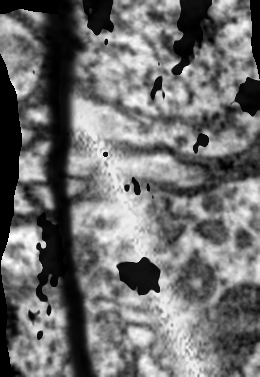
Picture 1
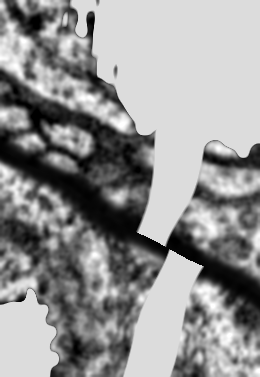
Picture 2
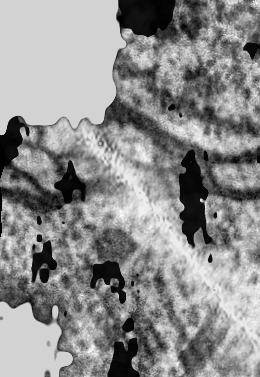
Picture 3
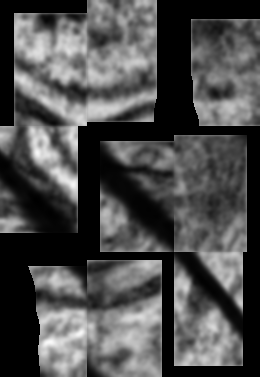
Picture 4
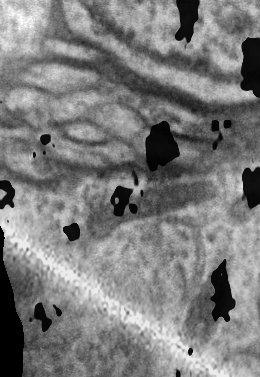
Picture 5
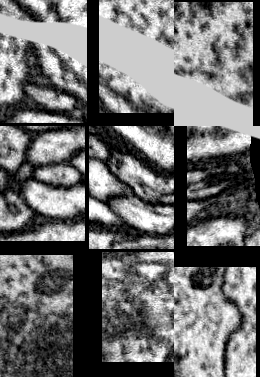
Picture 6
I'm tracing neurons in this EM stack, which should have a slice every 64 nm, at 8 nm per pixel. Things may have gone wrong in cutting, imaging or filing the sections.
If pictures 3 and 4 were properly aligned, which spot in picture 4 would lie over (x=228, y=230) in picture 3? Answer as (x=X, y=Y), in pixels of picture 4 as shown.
(x=102, y=342)

